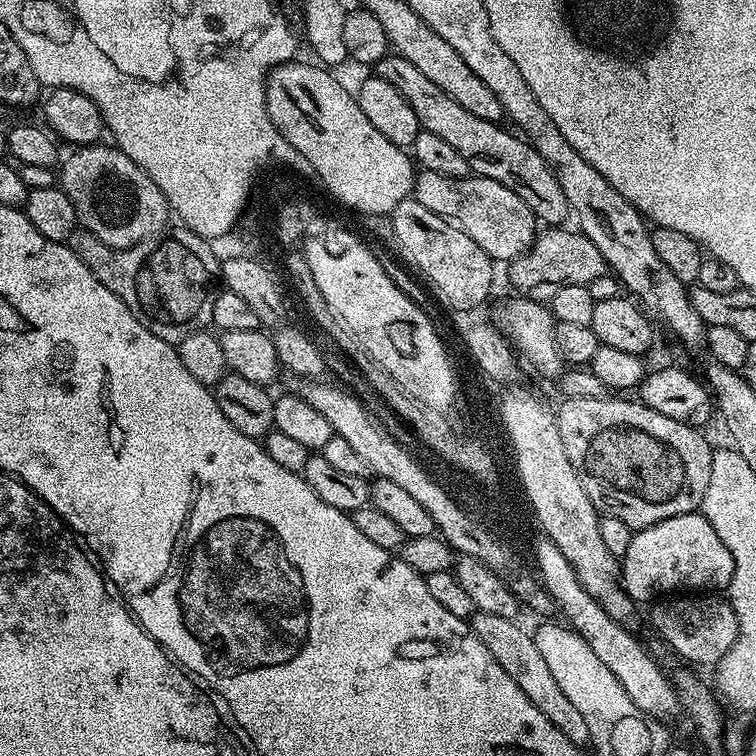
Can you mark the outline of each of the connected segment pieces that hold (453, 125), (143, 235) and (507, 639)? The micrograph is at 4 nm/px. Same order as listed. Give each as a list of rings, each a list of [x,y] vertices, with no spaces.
[[[399,54],[383,56],[374,66],[374,72],[375,75],[381,76],[386,82],[395,86],[398,89],[398,94],[402,94],[402,98],[406,98],[406,102],[410,102],[410,106],[414,106],[414,114],[418,114],[421,129],[430,134],[438,134],[438,138],[450,142],[450,146],[454,146],[454,150],[458,150],[458,154],[462,154],[462,158],[466,158],[469,169],[475,175],[494,178],[494,182],[502,182],[502,186],[506,186],[506,190],[514,190],[514,194],[518,194],[518,198],[522,198],[522,202],[526,202],[526,206],[530,206],[537,221],[543,222],[545,225],[560,226],[565,223],[564,219],[567,216],[569,219],[570,209],[566,202],[566,194],[562,194],[562,186],[558,186],[558,178],[554,178],[554,174],[542,158],[542,154],[538,154],[538,150],[534,150],[527,140],[521,138],[515,131],[512,133],[500,128],[504,126],[501,126],[497,121],[477,118],[474,114],[470,114],[470,110],[458,106],[458,102],[454,102],[454,98],[450,98],[450,94],[446,94],[446,90],[438,90],[438,86],[434,86],[434,82],[430,82],[430,78],[426,78],[426,74],[422,74],[422,70],[418,70],[418,66],[406,62],[406,58],[402,58]]]
[[[97,142],[87,146],[77,147],[63,157],[58,168],[58,184],[64,193],[74,202],[74,210],[79,227],[85,228],[90,234],[94,234],[106,246],[111,248],[129,248],[138,242],[157,235],[160,228],[170,217],[168,199],[154,186],[154,182],[136,163],[120,148],[111,143]]]
[[[476,612],[471,617],[470,623],[475,633],[482,638],[483,644],[490,650],[490,654],[494,655],[495,661],[502,666],[502,670],[509,674],[510,678],[514,679],[514,682],[518,682],[522,692],[530,698],[530,702],[533,702],[534,706],[537,706],[538,710],[542,711],[570,742],[583,748],[587,747],[591,743],[587,723],[583,715],[575,709],[575,705],[572,705],[570,698],[559,689],[554,674],[538,651],[536,639],[531,631],[522,628],[519,621],[495,617],[494,614],[485,612]]]

